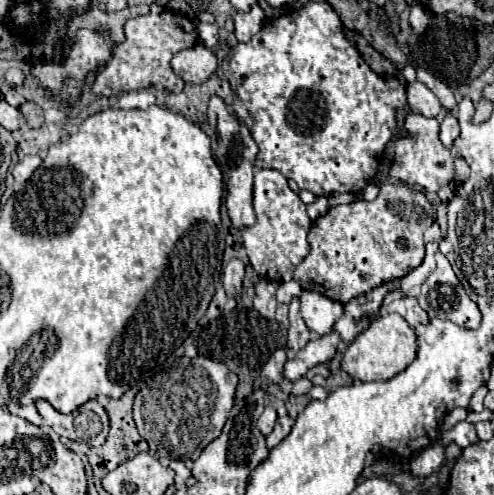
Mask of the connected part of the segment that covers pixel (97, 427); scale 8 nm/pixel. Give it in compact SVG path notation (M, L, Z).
M36 400L36 408L46 426L50 426L60 436L72 438L74 442L88 442L90 446L102 446L108 436L110 420L98 400L88 400L72 414L54 412L54 406L46 400Z

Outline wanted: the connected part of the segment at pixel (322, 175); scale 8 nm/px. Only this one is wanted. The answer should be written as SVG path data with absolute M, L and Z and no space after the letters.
M310 2L306 4L302 10L298 12L292 12L292 14L286 14L286 16L280 16L272 22L268 22L250 42L246 44L238 44L231 49L229 57L226 59L229 62L230 68L234 78L236 78L236 98L234 98L234 112L248 124L250 132L252 132L252 138L256 140L260 152L258 152L258 158L256 158L256 166L258 168L272 168L272 170L278 170L282 176L286 178L292 178L296 180L296 184L304 190L310 190L312 194L316 196L330 196L334 192L362 192L366 188L366 184L374 178L376 170L378 170L378 162L380 162L380 156L386 148L386 144L398 136L398 122L396 122L396 112L406 106L406 88L404 84L392 76L392 78L386 78L386 76L378 76L364 60L364 56L360 54L360 50L356 48L356 42L352 38L348 38L344 34L344 26L338 18L338 14L332 10L332 6L328 2Z

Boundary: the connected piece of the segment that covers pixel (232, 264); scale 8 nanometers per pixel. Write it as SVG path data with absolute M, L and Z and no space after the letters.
M234 258L230 260L222 271L222 285L226 294L236 298L243 291L243 279L245 275L245 264L242 260Z

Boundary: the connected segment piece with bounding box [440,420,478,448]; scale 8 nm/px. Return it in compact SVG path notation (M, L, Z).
M458 422L450 432L442 432L440 440L444 442L456 442L460 448L466 448L470 444L476 444L478 442L478 436L476 436L476 430L474 430L474 424L470 422Z

